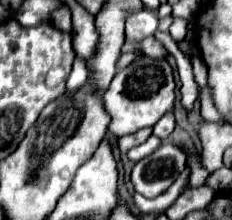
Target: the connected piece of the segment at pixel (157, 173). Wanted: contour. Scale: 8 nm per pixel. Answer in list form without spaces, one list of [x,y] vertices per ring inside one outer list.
[[[164,142],[150,156],[140,160],[132,170],[132,184],[136,192],[146,198],[156,198],[168,190],[168,186],[186,168],[186,154],[174,144]]]

